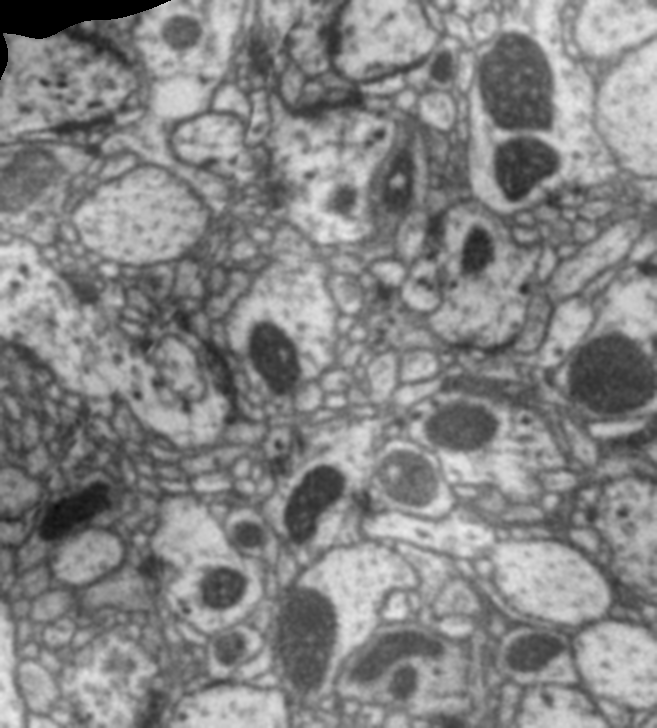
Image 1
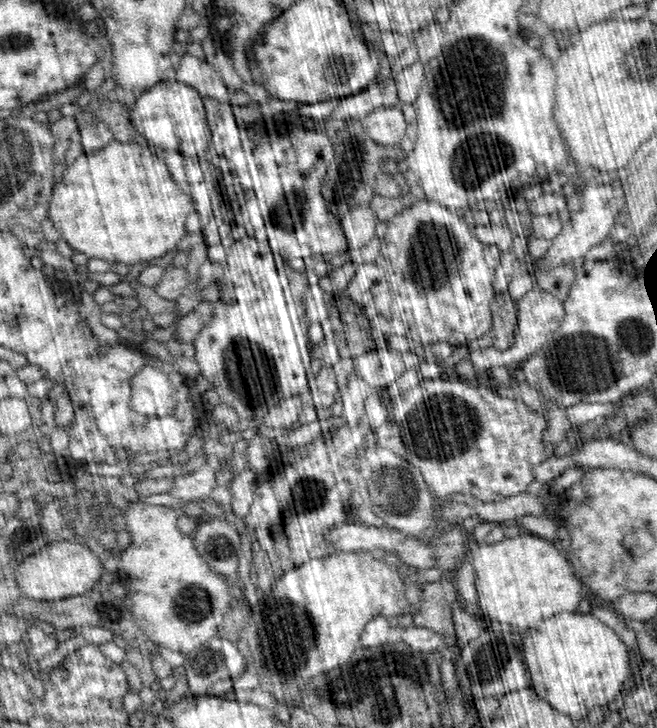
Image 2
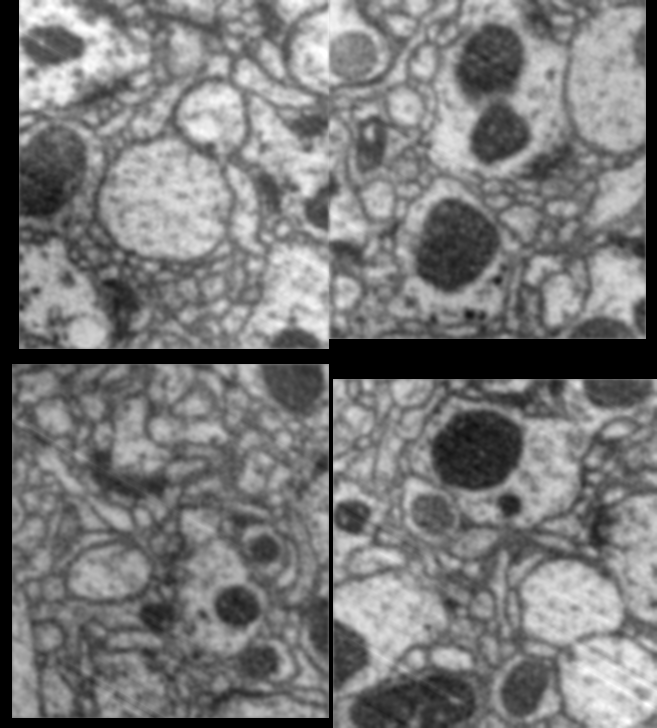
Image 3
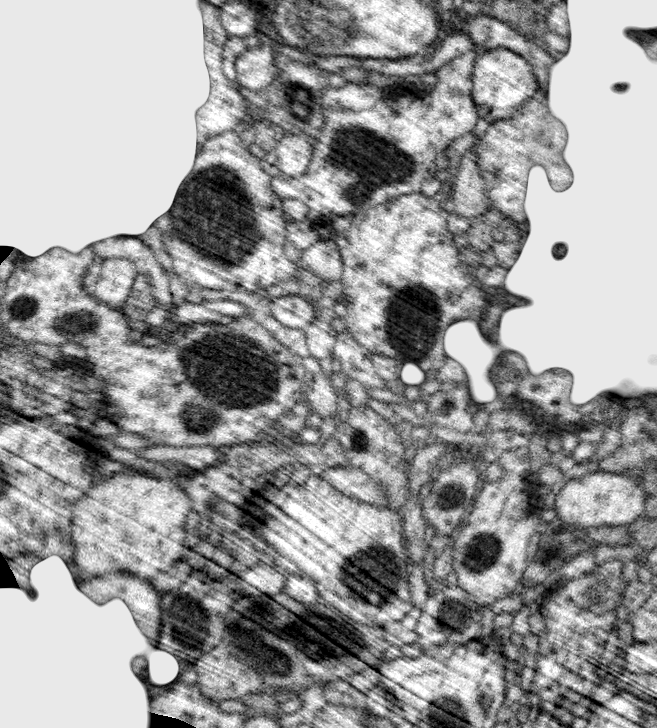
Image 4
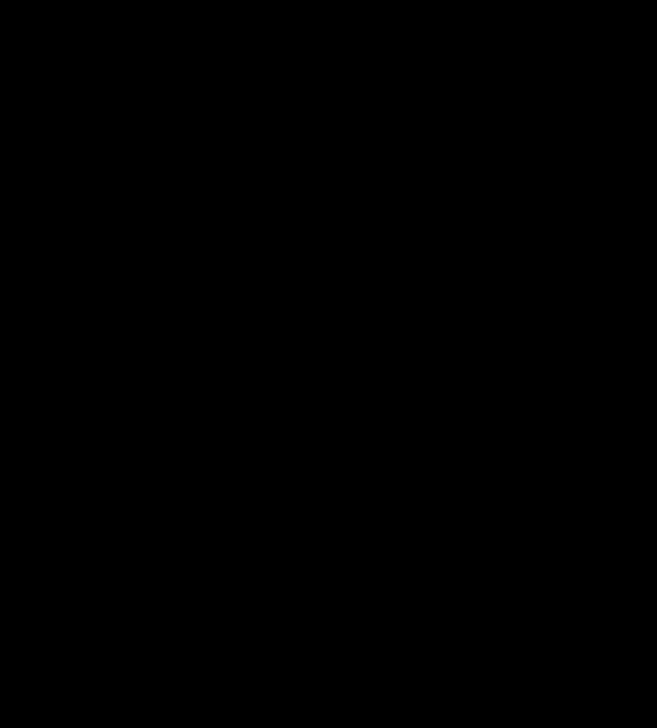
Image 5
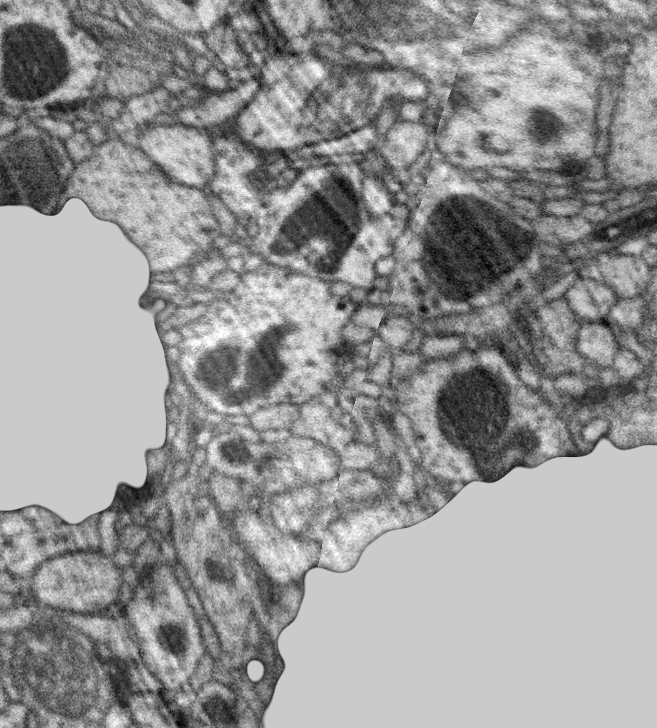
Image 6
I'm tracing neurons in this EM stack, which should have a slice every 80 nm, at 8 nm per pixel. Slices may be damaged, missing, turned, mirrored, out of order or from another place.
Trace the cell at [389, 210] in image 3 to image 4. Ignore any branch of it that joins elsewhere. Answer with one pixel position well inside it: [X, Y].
[292, 155]

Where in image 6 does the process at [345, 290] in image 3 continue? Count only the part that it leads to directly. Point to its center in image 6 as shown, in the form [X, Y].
[462, 247]

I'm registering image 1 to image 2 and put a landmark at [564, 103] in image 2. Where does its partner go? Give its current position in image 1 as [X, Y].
[602, 117]

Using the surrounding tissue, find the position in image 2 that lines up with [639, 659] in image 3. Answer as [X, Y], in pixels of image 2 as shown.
[599, 638]

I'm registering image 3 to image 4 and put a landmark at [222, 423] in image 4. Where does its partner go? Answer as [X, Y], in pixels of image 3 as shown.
[488, 506]

